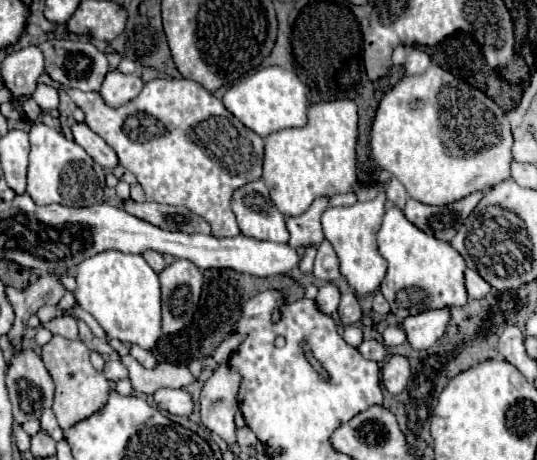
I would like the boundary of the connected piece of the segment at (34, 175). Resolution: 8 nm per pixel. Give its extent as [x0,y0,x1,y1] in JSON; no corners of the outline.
[28,122,104,206]

